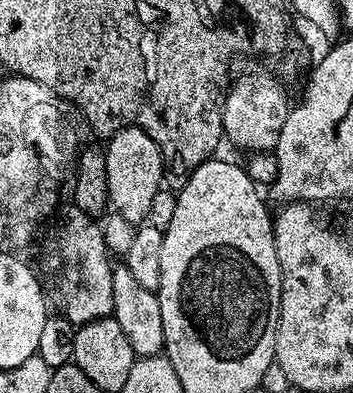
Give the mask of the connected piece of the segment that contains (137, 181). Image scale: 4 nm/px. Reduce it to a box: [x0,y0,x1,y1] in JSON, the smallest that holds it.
[103,125,167,226]

